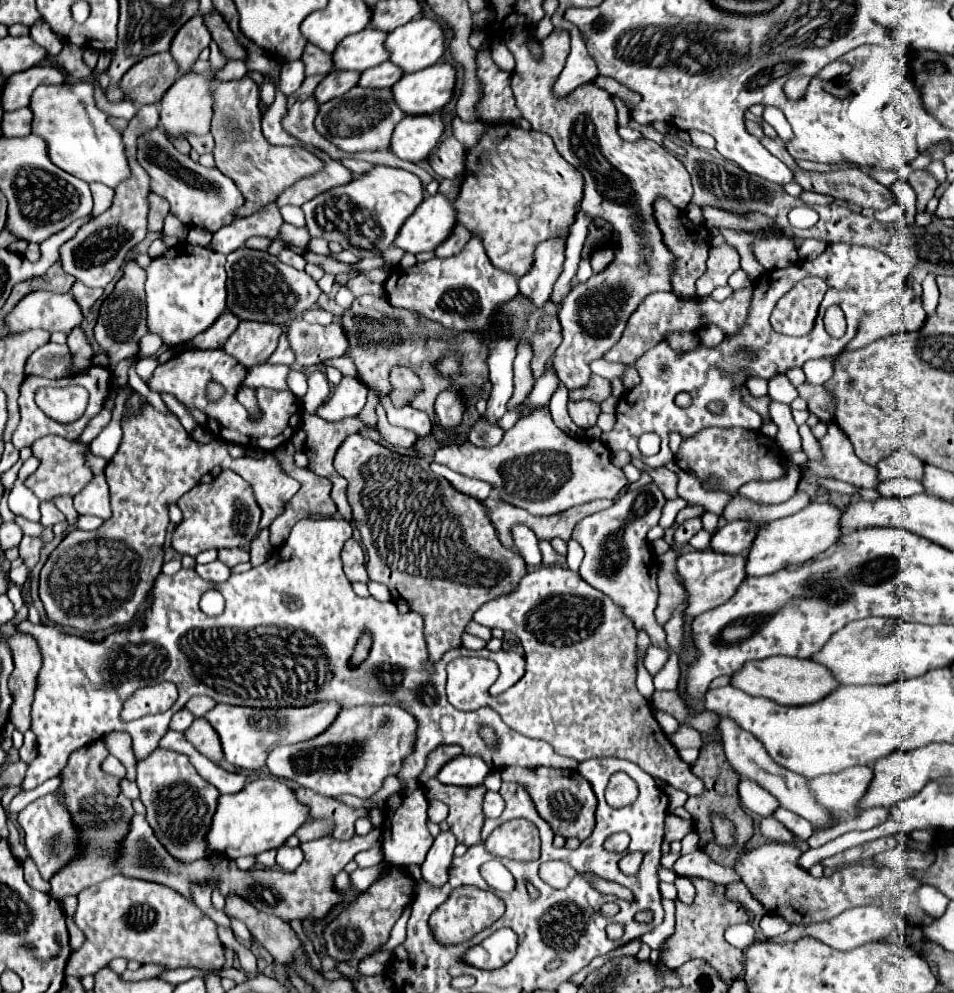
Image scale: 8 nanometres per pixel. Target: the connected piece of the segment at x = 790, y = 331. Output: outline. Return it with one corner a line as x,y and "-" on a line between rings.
808,278
796,282
788,294
784,294
772,316
770,324
776,332
788,336
804,336
812,330
820,302
826,294
826,282
808,282

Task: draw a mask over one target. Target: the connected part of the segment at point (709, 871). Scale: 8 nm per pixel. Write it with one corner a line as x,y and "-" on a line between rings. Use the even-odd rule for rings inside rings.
702,850
680,856
673,865
673,870
679,876
712,879
713,882
717,883
728,884
728,882
738,882
740,880
740,878
736,878
736,872
732,868
716,864

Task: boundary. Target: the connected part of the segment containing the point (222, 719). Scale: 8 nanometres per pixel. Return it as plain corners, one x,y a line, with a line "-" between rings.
322,702
304,708
262,708
262,710
232,704
216,704
204,718
212,724
212,728
218,732
222,740
224,758
238,768
256,770
264,766
268,752
276,744
296,744
314,738
332,724
332,718
336,718
338,710
340,706
336,706
336,702

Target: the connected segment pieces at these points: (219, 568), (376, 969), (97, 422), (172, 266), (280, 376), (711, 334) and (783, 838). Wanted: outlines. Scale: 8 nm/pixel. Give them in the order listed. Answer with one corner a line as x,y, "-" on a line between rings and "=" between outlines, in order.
214,560
214,562
210,562
210,564
198,564
198,566
196,566
196,572
198,572
204,580
208,580
208,582
212,582
212,584
226,582
228,576
230,576
230,568
228,568
226,564
222,564
220,560
=
376,954
370,958
364,958
358,964
358,972
362,976
372,976
372,974
384,974
384,970
388,968
388,962
392,960
392,954
=
103,408
100,413
90,421
89,425
85,428
77,441
83,444
90,444
102,429
108,425
111,417
111,411
=
180,244
168,248
166,254
154,258
146,268
146,306
148,306
148,330
158,334
166,348
190,342
196,334
210,328
216,318
226,310
226,256
208,248
=
262,364
262,366
254,366
252,370
248,370
246,380
240,384
240,388
250,386
250,388
258,388
258,386
266,386
266,388
274,388
274,390
288,390
286,388
286,376
288,376
290,368
282,366
282,364
=
710,325
699,330
699,338
706,346
715,346
724,339
724,335
719,327
=
772,816
760,820
760,832
762,832
762,836
766,836
768,840
776,840
776,842
784,842
784,844
794,842
792,832
786,830
786,828
784,828
776,818
772,818

